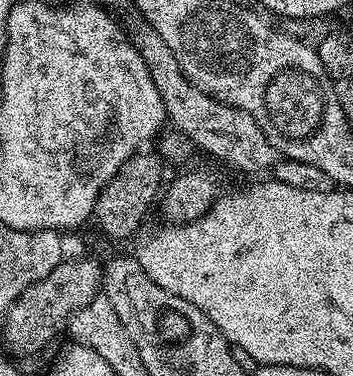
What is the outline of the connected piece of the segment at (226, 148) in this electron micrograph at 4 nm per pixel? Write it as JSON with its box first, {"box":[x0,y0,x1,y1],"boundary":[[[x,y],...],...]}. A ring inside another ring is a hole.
{"box":[130,21,278,174],"boundary":[[[137,21],[136,27],[131,27],[130,37],[136,45],[136,51],[146,60],[150,68],[150,76],[158,94],[162,96],[164,112],[167,121],[175,129],[180,130],[192,141],[197,151],[205,150],[212,158],[233,166],[236,170],[245,170],[248,174],[256,174],[259,170],[266,171],[276,165],[278,155],[274,144],[266,140],[262,128],[258,128],[258,120],[237,106],[219,102],[214,96],[202,92],[182,72],[174,52],[166,48],[166,40],[158,36],[158,32],[147,22]]]}

